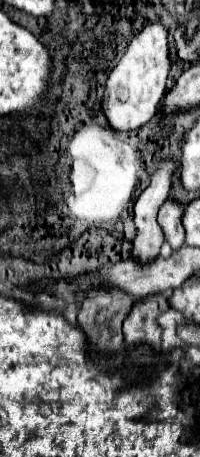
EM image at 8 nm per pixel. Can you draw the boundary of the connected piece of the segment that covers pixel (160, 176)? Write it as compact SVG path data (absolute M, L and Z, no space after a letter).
M162 161L158 171L152 175L152 183L136 199L134 205L136 237L132 241L132 259L140 265L146 265L160 255L164 235L160 231L156 217L158 217L158 209L168 199L172 173L174 173L174 163Z

